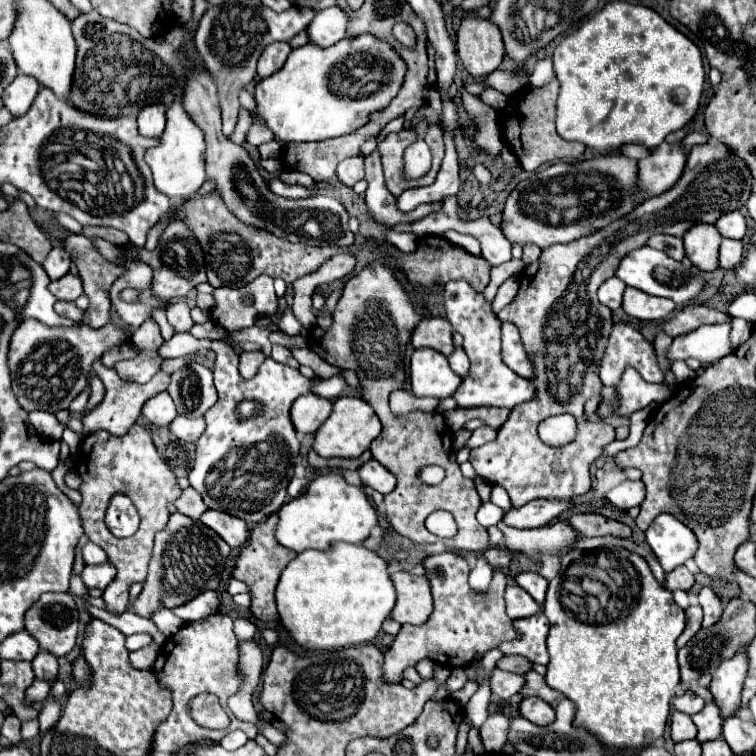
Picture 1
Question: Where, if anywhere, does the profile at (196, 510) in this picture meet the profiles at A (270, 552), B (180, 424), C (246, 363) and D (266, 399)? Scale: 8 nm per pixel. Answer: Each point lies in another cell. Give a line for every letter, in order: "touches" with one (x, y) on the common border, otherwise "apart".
A: apart
B: apart
C: apart
D: touches (200, 496)

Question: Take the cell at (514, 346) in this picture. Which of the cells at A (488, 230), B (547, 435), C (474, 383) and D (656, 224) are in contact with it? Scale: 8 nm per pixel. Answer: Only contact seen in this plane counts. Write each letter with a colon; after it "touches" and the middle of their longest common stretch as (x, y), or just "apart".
A: apart
B: apart
C: touches (505, 362)
D: touches (523, 345)

